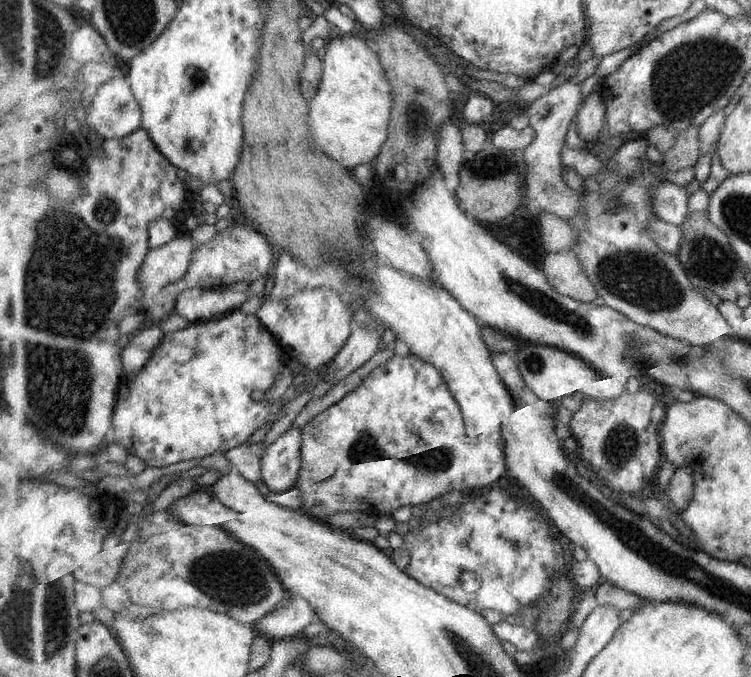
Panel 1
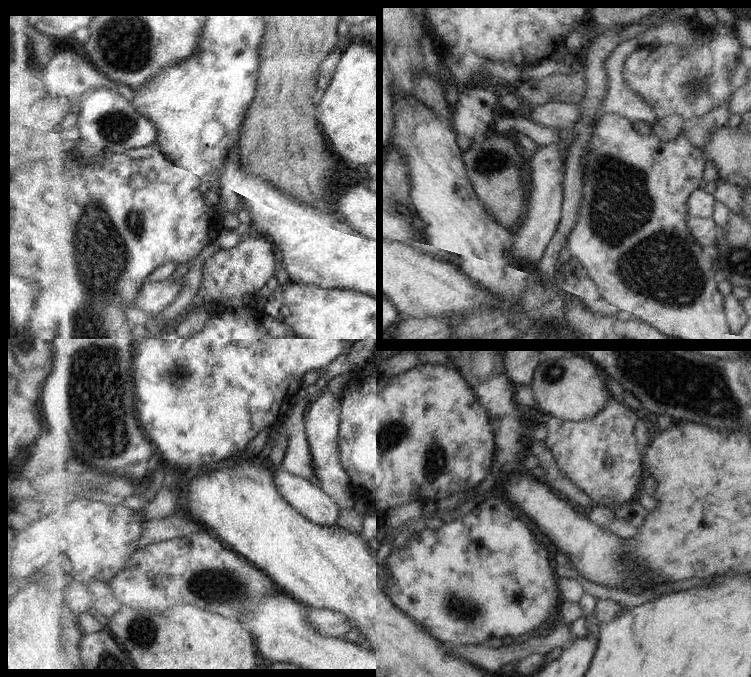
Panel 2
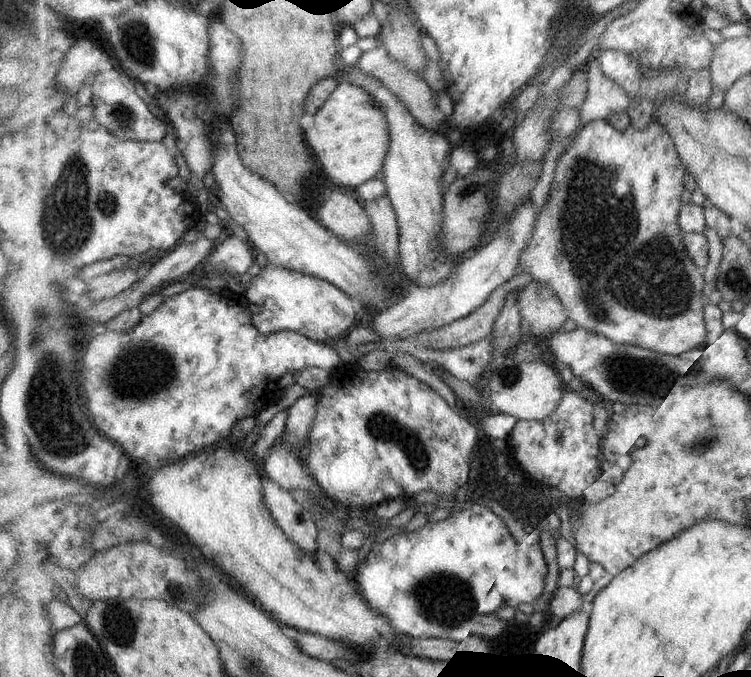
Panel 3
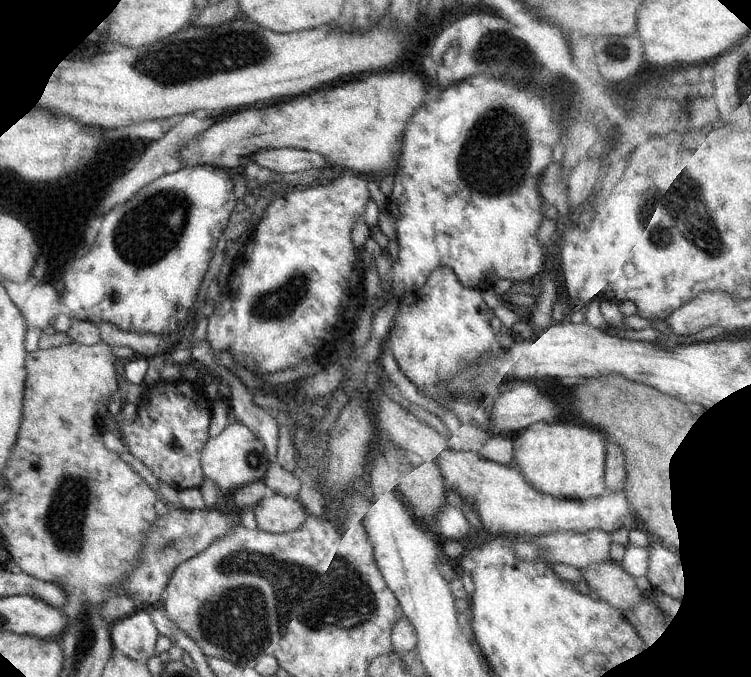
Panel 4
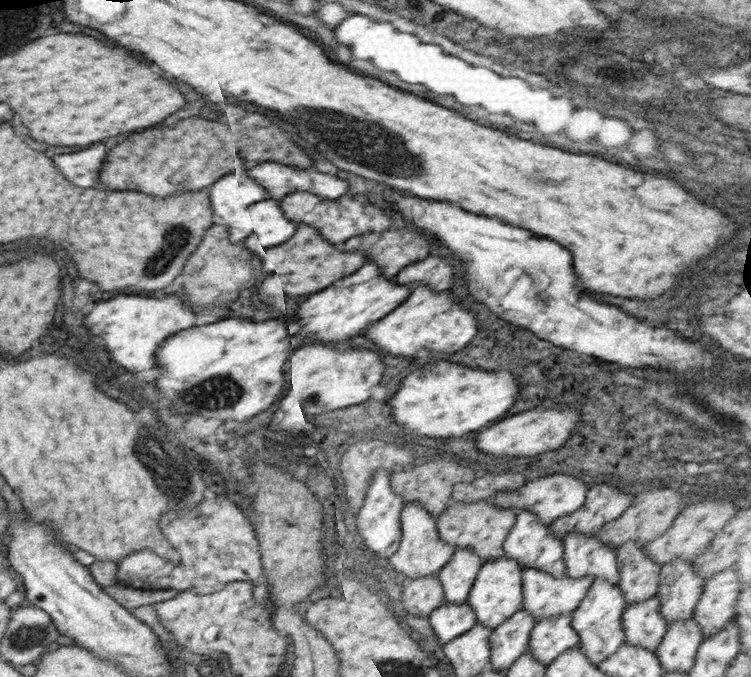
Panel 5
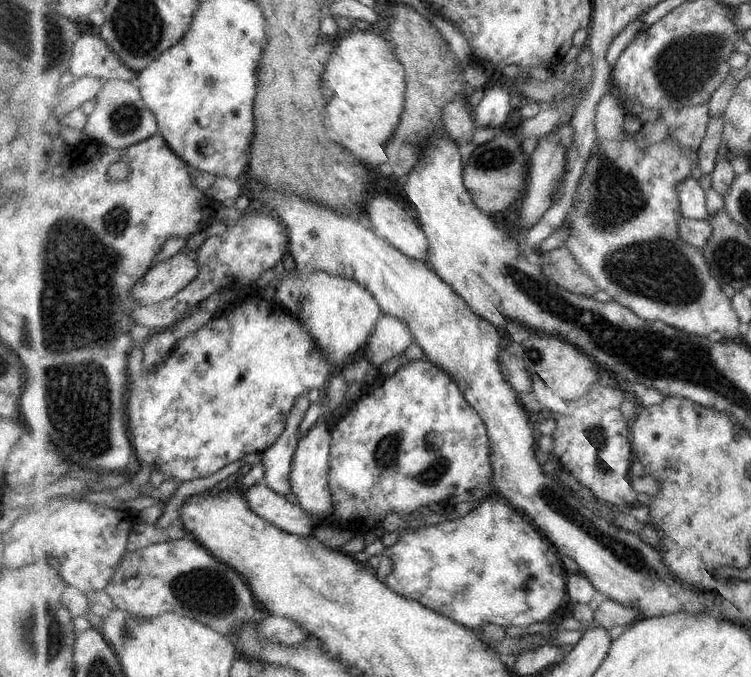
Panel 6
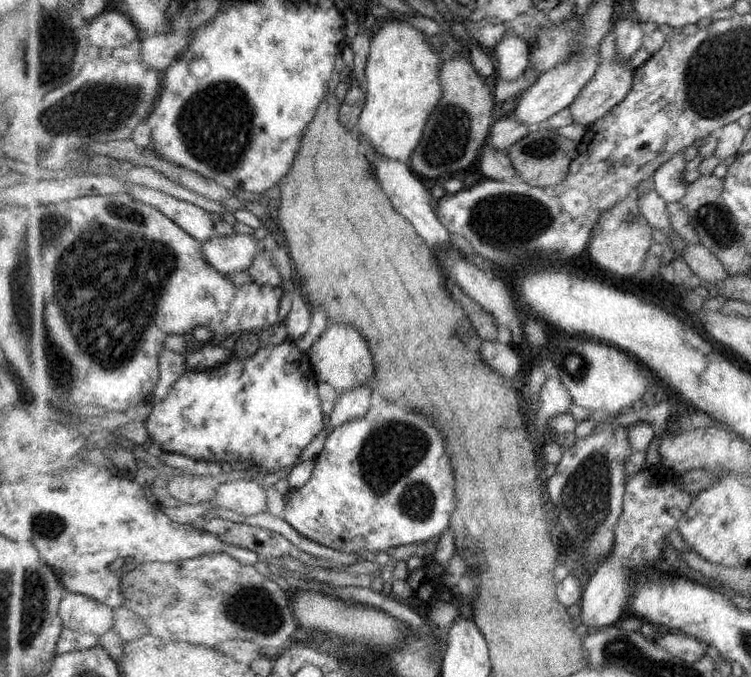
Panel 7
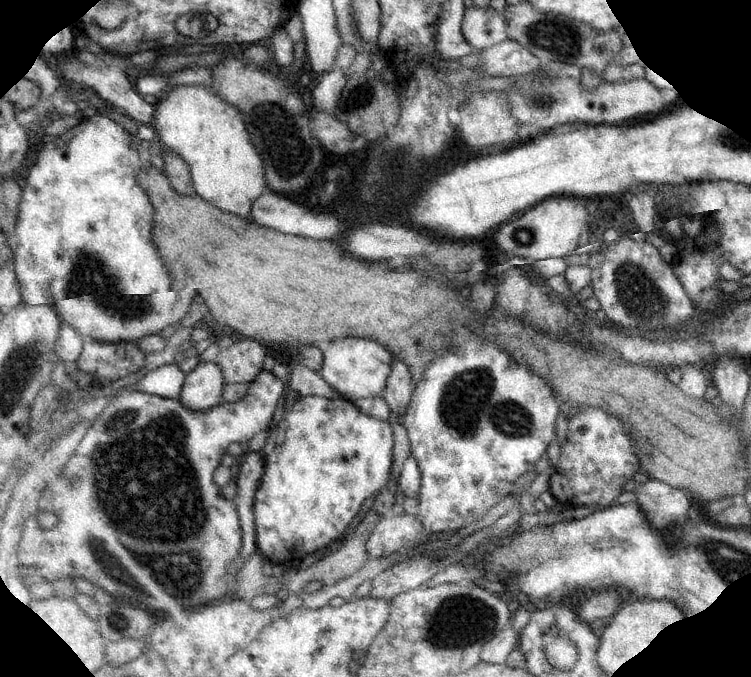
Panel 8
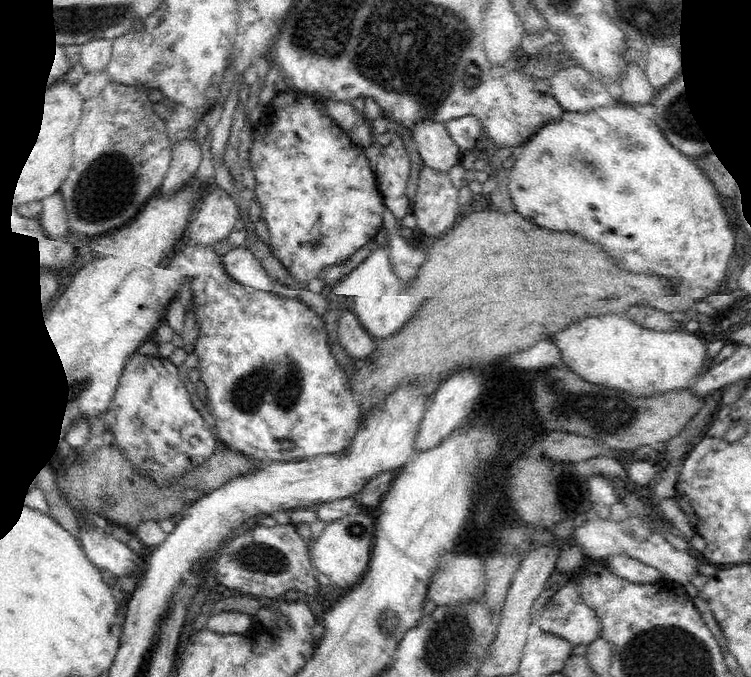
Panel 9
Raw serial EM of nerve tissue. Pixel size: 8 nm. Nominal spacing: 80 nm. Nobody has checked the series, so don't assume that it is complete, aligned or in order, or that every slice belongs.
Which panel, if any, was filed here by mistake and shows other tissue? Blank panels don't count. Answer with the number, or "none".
5

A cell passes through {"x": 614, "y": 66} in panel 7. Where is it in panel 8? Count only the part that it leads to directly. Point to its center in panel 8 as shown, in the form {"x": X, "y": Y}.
{"x": 368, "y": 9}

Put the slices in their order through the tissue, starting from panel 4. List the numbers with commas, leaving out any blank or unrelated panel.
4, 3, 2, 6, 1, 9, 8, 7

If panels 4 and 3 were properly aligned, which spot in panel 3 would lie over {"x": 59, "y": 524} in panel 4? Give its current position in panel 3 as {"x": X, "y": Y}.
{"x": 720, "y": 438}

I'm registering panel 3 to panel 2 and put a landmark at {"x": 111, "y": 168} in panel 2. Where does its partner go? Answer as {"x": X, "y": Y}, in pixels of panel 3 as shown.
{"x": 93, "y": 149}

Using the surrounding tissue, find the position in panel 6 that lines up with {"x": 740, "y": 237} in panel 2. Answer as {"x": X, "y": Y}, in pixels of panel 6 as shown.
{"x": 738, "y": 238}

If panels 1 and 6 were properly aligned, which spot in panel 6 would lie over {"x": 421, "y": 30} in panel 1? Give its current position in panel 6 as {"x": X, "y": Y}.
{"x": 449, "y": 22}

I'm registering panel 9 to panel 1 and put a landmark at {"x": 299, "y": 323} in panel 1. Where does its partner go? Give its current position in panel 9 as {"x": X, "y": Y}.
{"x": 376, "y": 277}

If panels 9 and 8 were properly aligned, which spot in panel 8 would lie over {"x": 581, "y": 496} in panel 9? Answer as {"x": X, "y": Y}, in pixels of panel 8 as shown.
{"x": 344, "y": 95}

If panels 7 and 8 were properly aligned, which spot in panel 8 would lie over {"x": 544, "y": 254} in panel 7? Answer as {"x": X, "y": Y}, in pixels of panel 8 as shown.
{"x": 449, "y": 175}

